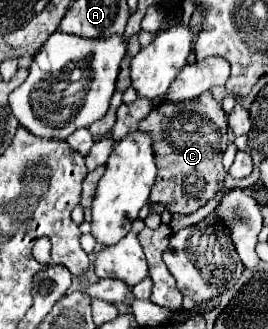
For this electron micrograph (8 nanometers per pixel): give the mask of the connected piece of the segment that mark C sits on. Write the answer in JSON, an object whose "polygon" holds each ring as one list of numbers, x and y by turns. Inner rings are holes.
{"polygon":[[210,92,188,102,162,102,140,124,138,130,152,136,158,176,150,194,152,204,162,204,170,214,192,214,202,208,224,184,222,154,228,146,228,124,222,106]]}

